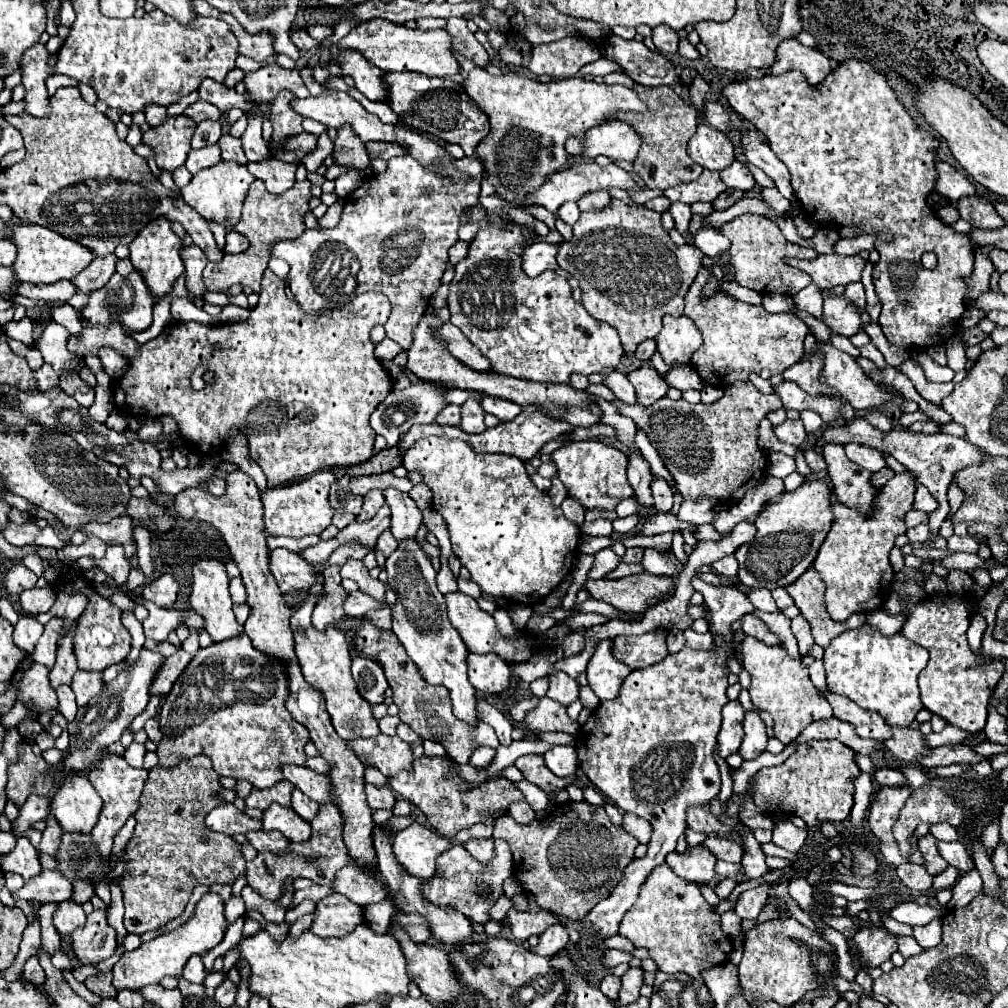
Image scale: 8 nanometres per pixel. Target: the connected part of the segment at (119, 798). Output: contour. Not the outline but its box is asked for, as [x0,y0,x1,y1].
[89,753,149,859]

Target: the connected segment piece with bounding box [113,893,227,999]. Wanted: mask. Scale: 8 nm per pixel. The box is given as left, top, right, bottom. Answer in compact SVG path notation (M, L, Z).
M205 893L201 901L195 905L193 915L187 923L179 925L177 929L163 933L147 943L143 943L139 949L125 953L113 967L113 987L115 989L143 989L151 983L159 983L165 975L178 978L178 988L183 997L197 995L206 998L202 984L190 983L181 976L181 971L189 957L203 955L205 951L211 951L217 947L227 931L227 919L225 919L225 901L217 893Z

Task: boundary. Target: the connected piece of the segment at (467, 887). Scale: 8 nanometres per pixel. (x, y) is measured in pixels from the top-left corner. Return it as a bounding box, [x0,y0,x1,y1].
[425,839,513,923]

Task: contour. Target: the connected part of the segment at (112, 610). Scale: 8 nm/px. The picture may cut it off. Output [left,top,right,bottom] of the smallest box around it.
[55,566,131,671]

